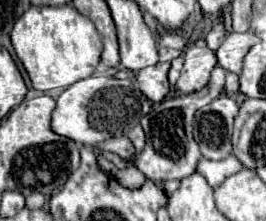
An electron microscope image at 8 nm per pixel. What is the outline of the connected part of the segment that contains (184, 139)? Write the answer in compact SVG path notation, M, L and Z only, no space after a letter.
M214 68L212 78L208 86L204 86L200 92L194 92L190 96L176 96L176 98L164 98L156 108L140 120L144 132L146 132L146 148L134 158L134 166L150 180L154 182L164 182L164 180L182 180L190 176L196 170L198 160L202 158L198 144L192 138L192 118L194 112L200 106L210 104L214 98L218 98L224 92L224 70Z

